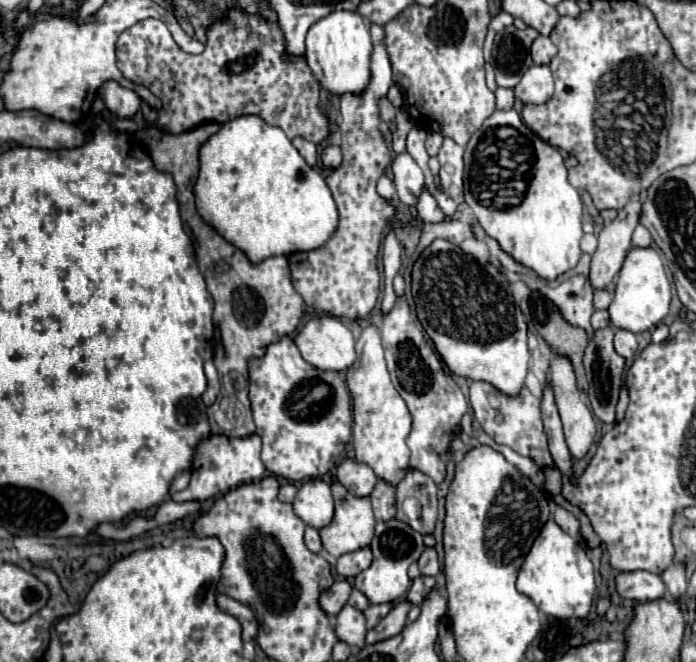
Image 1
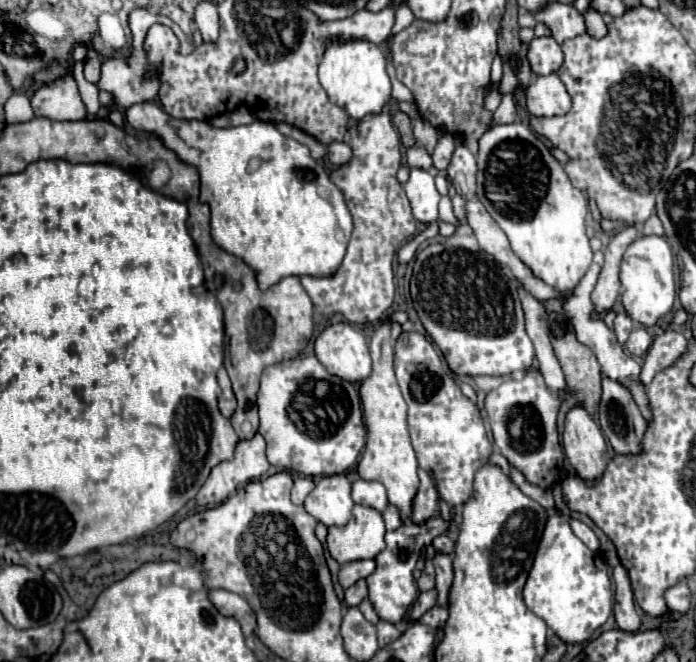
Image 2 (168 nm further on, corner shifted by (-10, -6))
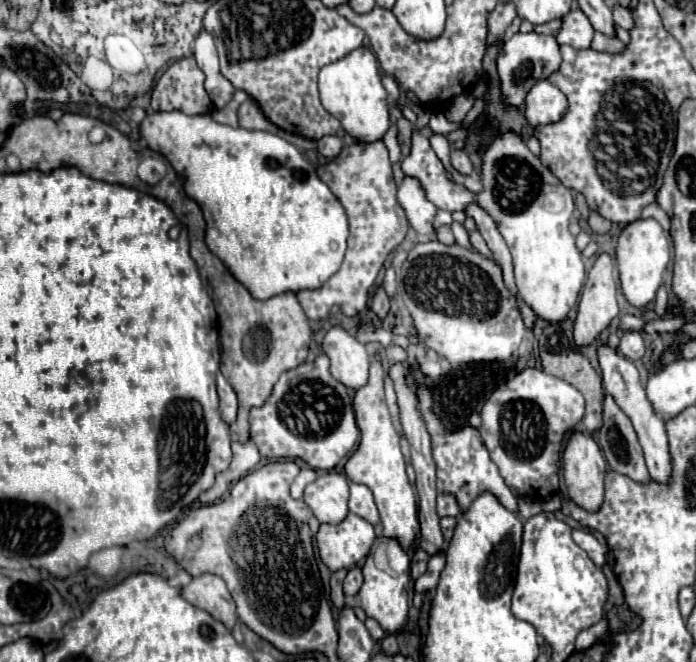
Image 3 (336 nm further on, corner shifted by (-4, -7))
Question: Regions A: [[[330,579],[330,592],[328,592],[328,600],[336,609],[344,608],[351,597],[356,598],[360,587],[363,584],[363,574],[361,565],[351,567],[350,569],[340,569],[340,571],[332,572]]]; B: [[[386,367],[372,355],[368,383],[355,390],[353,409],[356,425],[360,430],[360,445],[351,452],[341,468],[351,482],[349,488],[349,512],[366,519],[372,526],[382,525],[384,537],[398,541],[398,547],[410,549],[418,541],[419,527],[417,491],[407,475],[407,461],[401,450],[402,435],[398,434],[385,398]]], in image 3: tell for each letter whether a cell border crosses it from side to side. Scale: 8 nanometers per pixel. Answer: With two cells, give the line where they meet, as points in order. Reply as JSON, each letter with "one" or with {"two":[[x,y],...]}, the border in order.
{"A":{"two":[[348,570],[342,581],[342,591],[348,600]]},"B":{"two":[[351,483],[361,483],[371,492],[380,517],[379,523]]}}

